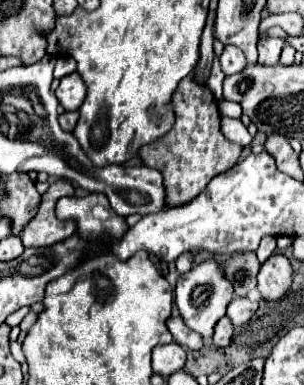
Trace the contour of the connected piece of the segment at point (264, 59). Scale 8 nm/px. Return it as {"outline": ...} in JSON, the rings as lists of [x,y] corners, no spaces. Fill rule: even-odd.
{"outline":[[[261,35],[259,37],[259,63],[261,65],[277,65],[279,63],[279,55],[283,51],[283,39],[277,39],[277,37],[267,37],[267,35]]]}

